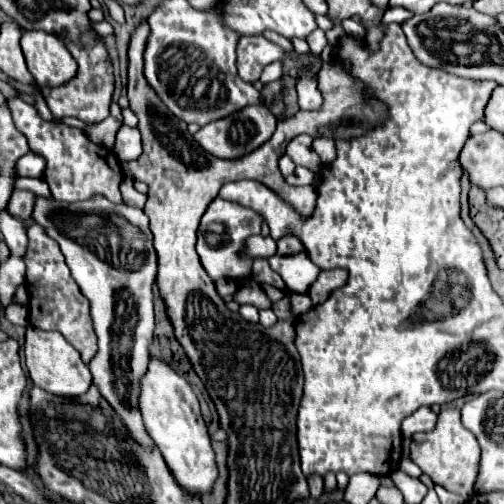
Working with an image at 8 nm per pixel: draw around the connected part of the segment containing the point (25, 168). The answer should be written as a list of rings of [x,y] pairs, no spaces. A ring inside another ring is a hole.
[[[30,151],[22,159],[18,159],[18,173],[22,177],[42,177],[44,169],[46,169],[46,161],[38,153]]]

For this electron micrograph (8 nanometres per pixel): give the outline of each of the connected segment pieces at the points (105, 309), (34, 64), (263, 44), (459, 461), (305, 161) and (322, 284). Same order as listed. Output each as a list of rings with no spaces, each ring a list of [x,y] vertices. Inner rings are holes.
[[[94,195],[92,199],[82,203],[56,203],[54,199],[36,197],[34,221],[42,225],[52,239],[58,241],[74,281],[78,283],[84,297],[90,301],[90,315],[98,337],[98,353],[88,367],[96,387],[112,405],[116,415],[120,415],[124,427],[128,427],[128,433],[132,433],[132,439],[136,439],[136,443],[140,443],[142,447],[148,447],[150,451],[156,449],[156,443],[144,431],[144,421],[138,407],[140,379],[148,369],[150,345],[154,339],[152,299],[158,267],[146,213],[124,203],[110,203],[102,195]],[[72,215],[78,215],[78,219],[72,219]],[[126,225],[134,225],[132,229],[136,231],[136,243],[140,241],[136,249],[124,247],[122,231]]]
[[[24,31],[20,39],[26,63],[40,87],[58,87],[76,75],[76,61],[52,33]]]
[[[242,35],[236,47],[238,55],[238,75],[246,81],[258,81],[260,73],[266,65],[274,61],[284,61],[286,51],[276,43],[264,39],[262,35]]]
[[[444,409],[438,415],[438,423],[428,433],[414,433],[410,443],[410,459],[432,477],[434,483],[444,485],[448,491],[458,493],[460,497],[468,499],[474,495],[474,481],[478,475],[480,463],[480,445],[476,437],[462,425],[460,409]]]
[[[296,135],[290,143],[288,143],[288,149],[286,149],[286,155],[292,157],[292,161],[296,165],[302,165],[302,167],[308,167],[310,171],[314,171],[316,179],[314,179],[314,187],[318,185],[318,171],[320,171],[320,157],[318,153],[312,149],[312,137],[310,135]]]
[[[336,268],[328,271],[321,271],[318,275],[318,279],[312,283],[308,295],[312,299],[314,305],[322,303],[324,299],[328,299],[328,295],[336,289],[336,287],[342,287],[348,279],[348,272],[345,269]]]

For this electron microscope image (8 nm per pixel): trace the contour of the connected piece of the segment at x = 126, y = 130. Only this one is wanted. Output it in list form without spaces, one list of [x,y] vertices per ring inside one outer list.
[[[122,125],[118,135],[116,135],[116,145],[114,145],[114,155],[120,161],[134,161],[142,155],[142,143],[140,143],[140,131],[132,129],[128,125]]]

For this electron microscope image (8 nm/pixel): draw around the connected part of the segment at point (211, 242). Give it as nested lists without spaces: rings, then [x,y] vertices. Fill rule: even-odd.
[[[216,197],[208,211],[204,213],[202,221],[200,221],[200,229],[198,229],[198,245],[196,251],[200,255],[200,261],[206,269],[206,273],[218,281],[218,279],[234,279],[234,281],[242,281],[248,279],[252,275],[252,259],[248,259],[248,255],[244,255],[244,241],[252,235],[258,235],[262,229],[264,217],[260,217],[260,213],[252,211],[250,207],[226,201]]]

